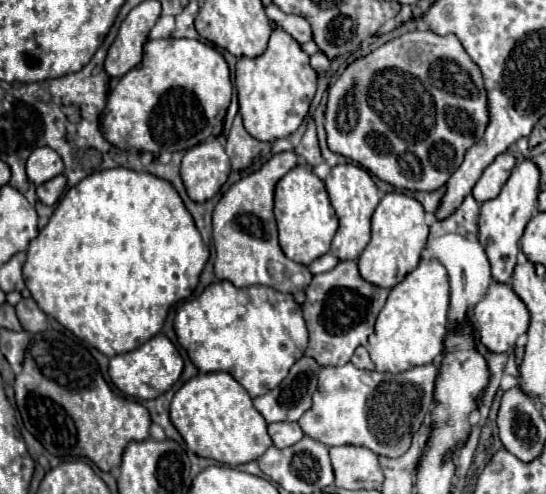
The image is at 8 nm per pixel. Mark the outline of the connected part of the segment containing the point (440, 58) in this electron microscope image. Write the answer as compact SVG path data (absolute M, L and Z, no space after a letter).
M413 30L407 32L399 38L393 38L389 42L385 42L383 46L375 48L373 52L369 52L363 58L357 58L355 62L351 62L345 72L333 82L333 86L329 88L329 98L327 98L327 112L325 112L325 132L327 132L327 144L329 150L335 154L341 154L357 164L361 164L365 170L369 170L371 174L375 174L379 180L393 184L399 190L437 190L441 186L447 184L449 176L461 166L465 152L483 138L485 128L489 124L489 106L487 106L487 92L483 86L483 76L479 66L467 56L467 52L463 50L463 46L459 44L459 40L453 34L447 36L439 36L431 30Z

